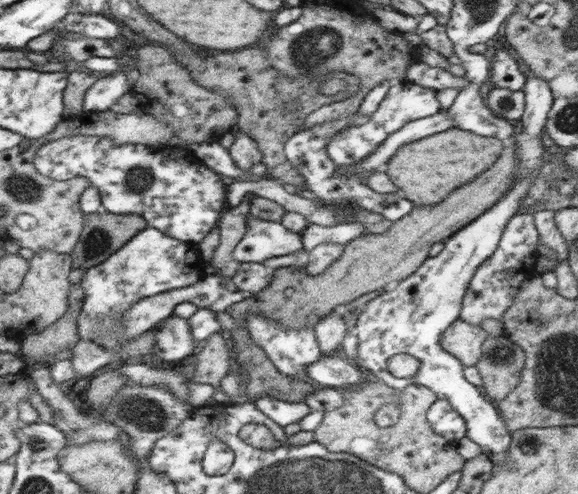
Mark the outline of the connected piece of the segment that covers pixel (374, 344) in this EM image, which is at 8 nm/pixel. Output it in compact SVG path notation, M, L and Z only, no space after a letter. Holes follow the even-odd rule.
M528 72L523 93L524 114L518 120L515 134L518 166L514 170L514 186L490 210L445 240L443 250L437 256L428 256L411 277L377 293L358 316L354 329L354 335L359 339L358 356L354 362L368 376L382 381L393 390L404 390L408 385L422 385L432 390L432 394L447 401L460 414L466 424L465 436L480 445L493 465L502 465L506 461L512 433L482 389L464 377L464 365L443 350L441 339L448 326L459 319L464 296L476 270L492 256L506 223L516 214L521 201L525 201L530 185L539 176L534 174L537 165L548 158L548 149L542 146L542 128L553 105L551 84L543 76L541 78L541 74L536 76ZM396 354L412 354L418 358L420 368L412 378L396 378L388 372L386 362Z

